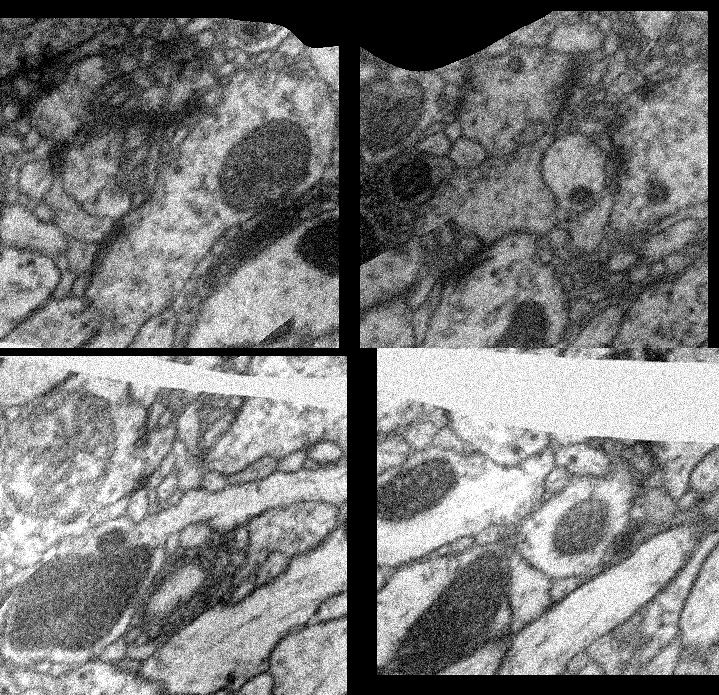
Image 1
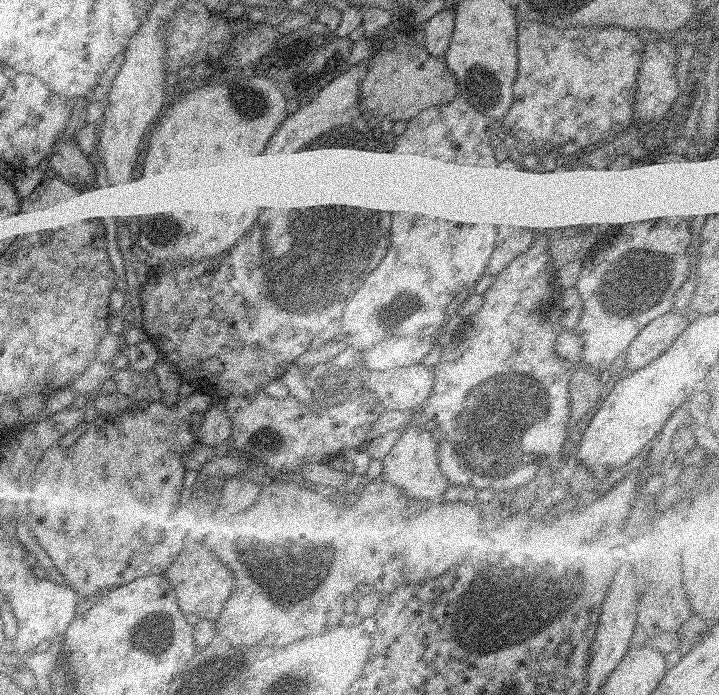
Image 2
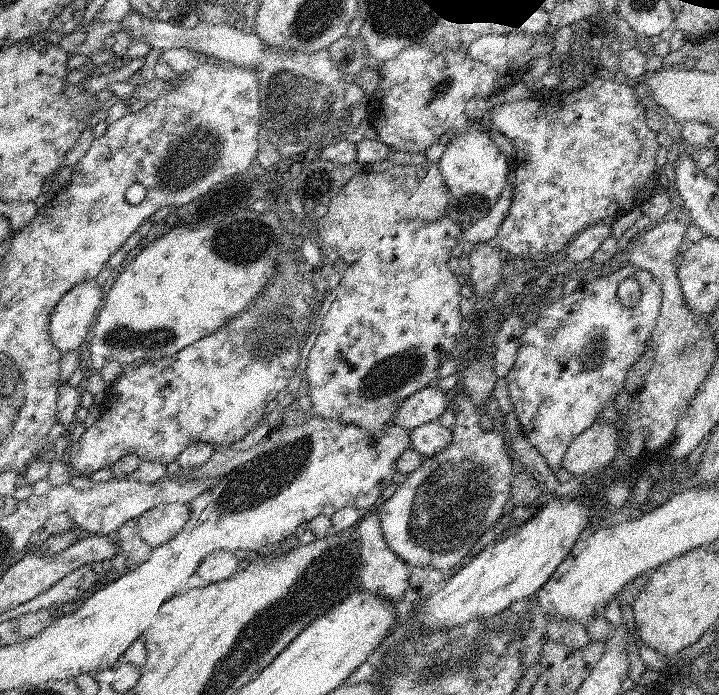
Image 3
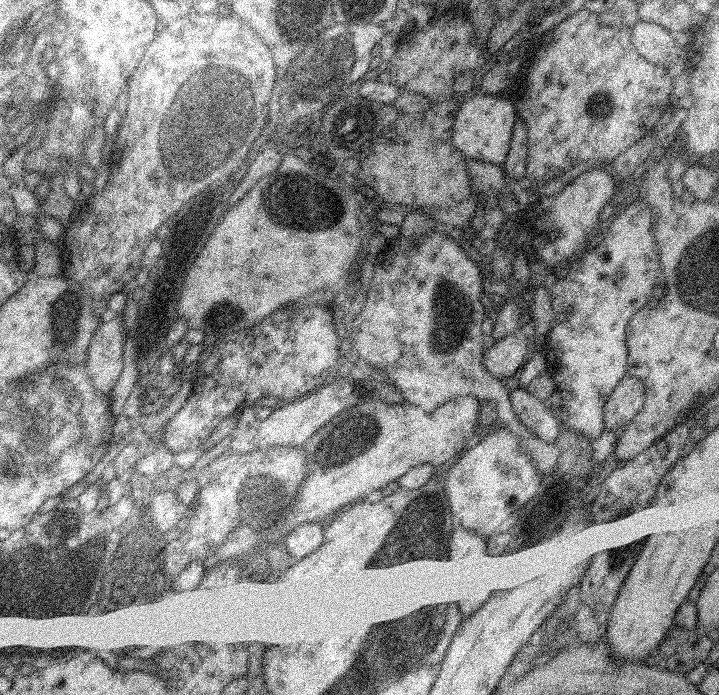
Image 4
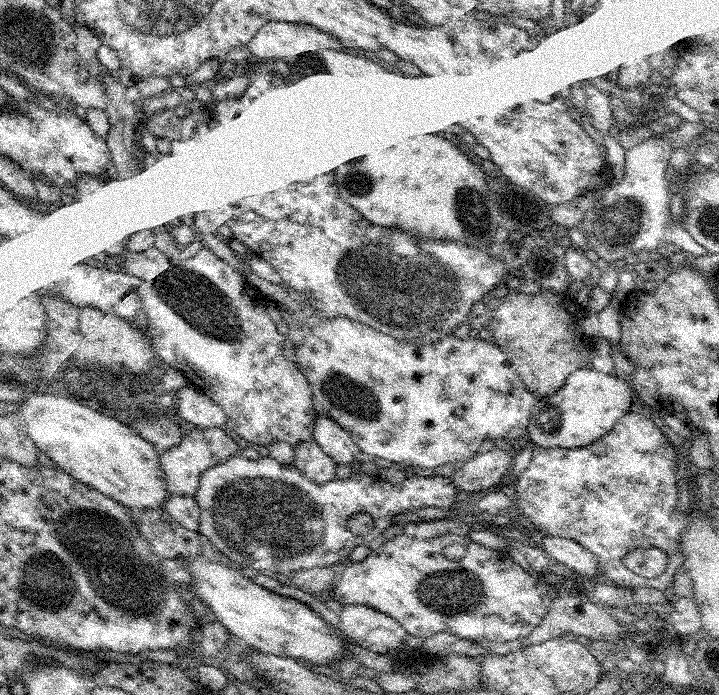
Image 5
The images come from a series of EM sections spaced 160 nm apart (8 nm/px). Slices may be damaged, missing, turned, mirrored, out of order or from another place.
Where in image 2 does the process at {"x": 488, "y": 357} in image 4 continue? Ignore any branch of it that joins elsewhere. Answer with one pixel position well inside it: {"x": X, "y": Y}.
{"x": 388, "y": 355}

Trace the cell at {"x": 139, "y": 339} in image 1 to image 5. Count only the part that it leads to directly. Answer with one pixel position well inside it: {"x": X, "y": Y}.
{"x": 281, "y": 40}

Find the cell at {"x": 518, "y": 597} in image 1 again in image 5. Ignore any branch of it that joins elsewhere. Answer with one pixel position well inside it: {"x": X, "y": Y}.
{"x": 180, "y": 468}

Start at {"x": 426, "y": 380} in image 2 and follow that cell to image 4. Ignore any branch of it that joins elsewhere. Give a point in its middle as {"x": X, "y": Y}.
{"x": 533, "y": 415}

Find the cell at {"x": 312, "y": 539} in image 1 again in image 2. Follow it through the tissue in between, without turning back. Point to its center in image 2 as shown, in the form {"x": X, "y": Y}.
{"x": 216, "y": 428}

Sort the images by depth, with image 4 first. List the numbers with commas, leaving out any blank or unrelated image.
4, 1, 3, 5, 2

